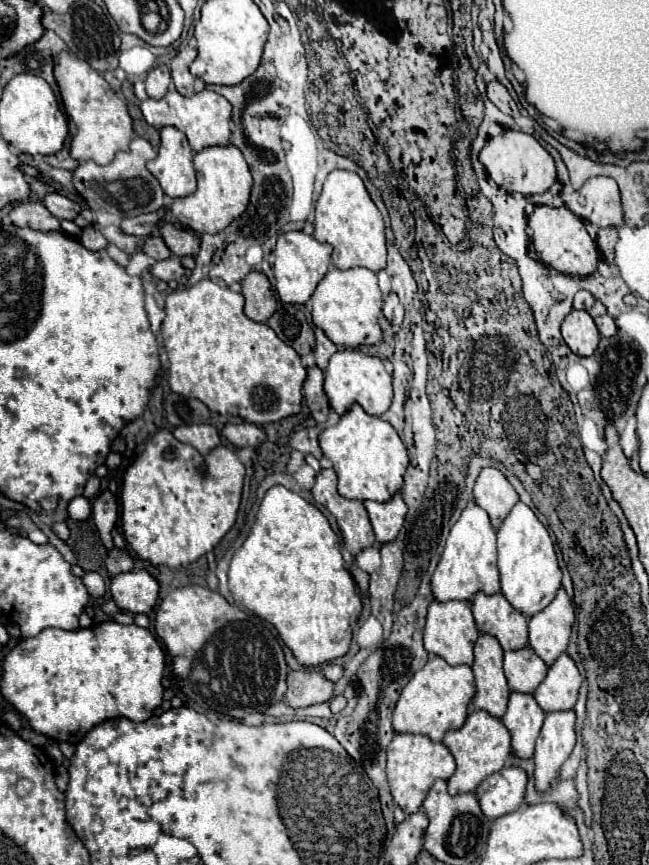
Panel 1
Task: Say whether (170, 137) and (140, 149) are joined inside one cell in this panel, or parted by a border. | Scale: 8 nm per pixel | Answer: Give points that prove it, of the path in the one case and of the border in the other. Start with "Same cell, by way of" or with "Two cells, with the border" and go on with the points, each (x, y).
Two cells, with the border (157, 151), (157, 157), (151, 160), (147, 167), (149, 172), (152, 172), (153, 176), (156, 176), (161, 184)

